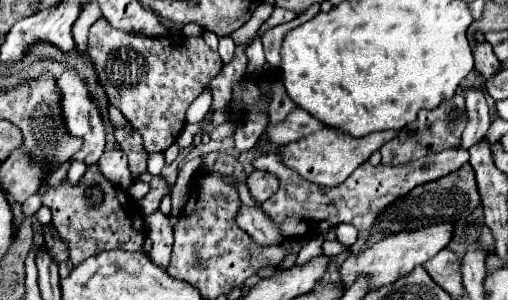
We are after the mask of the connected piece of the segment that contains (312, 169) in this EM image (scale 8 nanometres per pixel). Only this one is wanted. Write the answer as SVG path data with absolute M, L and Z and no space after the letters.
M325 127L313 135L297 141L297 143L281 147L281 157L283 157L285 165L289 165L297 173L301 173L307 181L313 181L313 183L323 185L323 187L337 187L361 163L365 163L371 157L371 153L379 151L381 145L385 145L387 141L397 137L397 133L401 133L401 131L391 129L385 133L373 133L373 135L365 135L365 137L349 137L349 133L343 133L339 129L333 129L333 127Z

